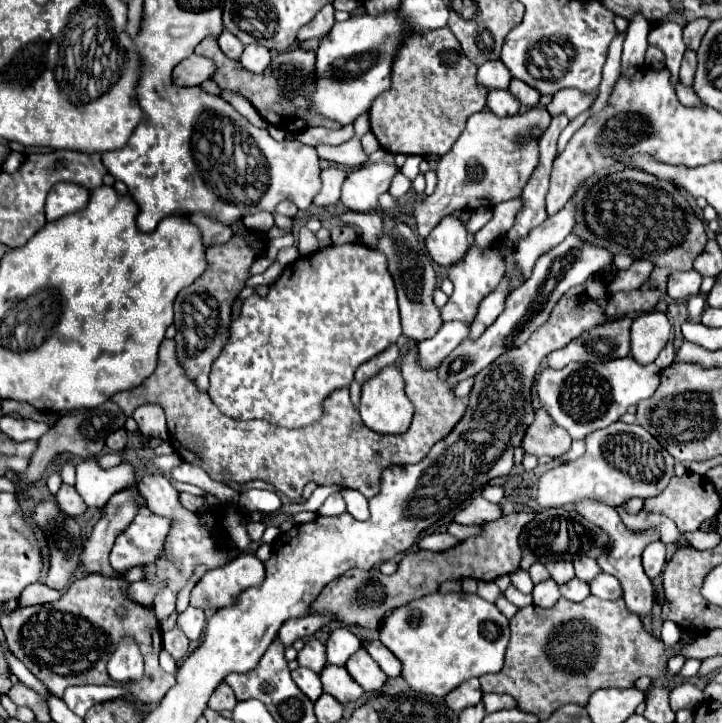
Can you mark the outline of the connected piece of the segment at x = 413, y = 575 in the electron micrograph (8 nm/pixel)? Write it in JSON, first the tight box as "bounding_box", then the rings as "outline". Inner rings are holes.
{"bounding_box":[308,512,532,630],"outline":[[[514,512],[508,516],[502,516],[494,522],[484,524],[482,536],[468,538],[446,552],[408,552],[398,570],[392,576],[384,576],[378,568],[372,570],[358,570],[352,568],[348,574],[336,578],[336,582],[330,582],[316,602],[312,602],[308,614],[332,614],[334,620],[344,624],[356,624],[366,630],[376,630],[376,626],[382,626],[384,618],[396,610],[398,606],[406,606],[408,602],[422,598],[426,594],[432,594],[438,590],[438,586],[446,580],[460,580],[460,578],[476,578],[476,580],[496,580],[502,574],[512,574],[520,566],[520,544],[518,534],[532,520],[532,512]]]}

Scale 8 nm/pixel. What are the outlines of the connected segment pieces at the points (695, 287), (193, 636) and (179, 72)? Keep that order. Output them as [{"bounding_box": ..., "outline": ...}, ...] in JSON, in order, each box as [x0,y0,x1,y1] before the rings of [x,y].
[{"bounding_box":[668,270,702,300],"outline":[[[696,270],[676,272],[668,280],[668,296],[674,300],[696,296],[700,294],[700,284],[702,284],[702,276]]]},{"bounding_box":[178,606,206,640],"outline":[[[188,606],[188,610],[178,618],[178,624],[182,626],[184,634],[186,634],[190,640],[200,640],[202,630],[204,630],[204,626],[206,626],[204,610]]]},{"bounding_box":[174,56,216,86],"outline":[[[188,56],[174,68],[174,84],[178,86],[200,86],[210,80],[216,72],[216,64],[202,56]]]}]

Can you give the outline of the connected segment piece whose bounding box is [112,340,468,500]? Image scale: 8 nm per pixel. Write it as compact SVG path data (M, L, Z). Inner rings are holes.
M164 340L160 346L158 366L152 376L142 382L142 390L126 390L112 400L124 410L126 416L142 404L160 404L168 418L170 444L176 448L184 462L196 464L206 470L212 480L246 484L250 480L266 480L276 490L282 490L292 500L302 496L302 488L308 482L342 484L354 488L366 498L380 492L380 474L390 466L418 464L426 458L430 448L446 438L452 428L462 420L468 398L458 398L454 386L438 378L438 368L424 370L418 364L418 348L410 348L400 364L406 380L406 394L414 404L414 420L404 434L376 434L360 420L358 410L350 402L348 388L338 388L328 400L322 402L322 418L316 424L304 428L280 428L264 420L232 420L222 414L210 400L208 392L196 388L186 376L182 364L176 358L176 342ZM178 426L178 440L176 440Z

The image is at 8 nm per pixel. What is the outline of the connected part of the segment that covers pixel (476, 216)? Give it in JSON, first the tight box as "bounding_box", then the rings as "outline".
{"bounding_box":[466,208,492,234],"outline":[[[488,208],[474,210],[474,212],[472,212],[472,218],[470,218],[468,224],[466,224],[466,230],[468,230],[470,234],[478,232],[486,222],[490,222],[490,218],[492,218],[492,210],[488,210]]]}

